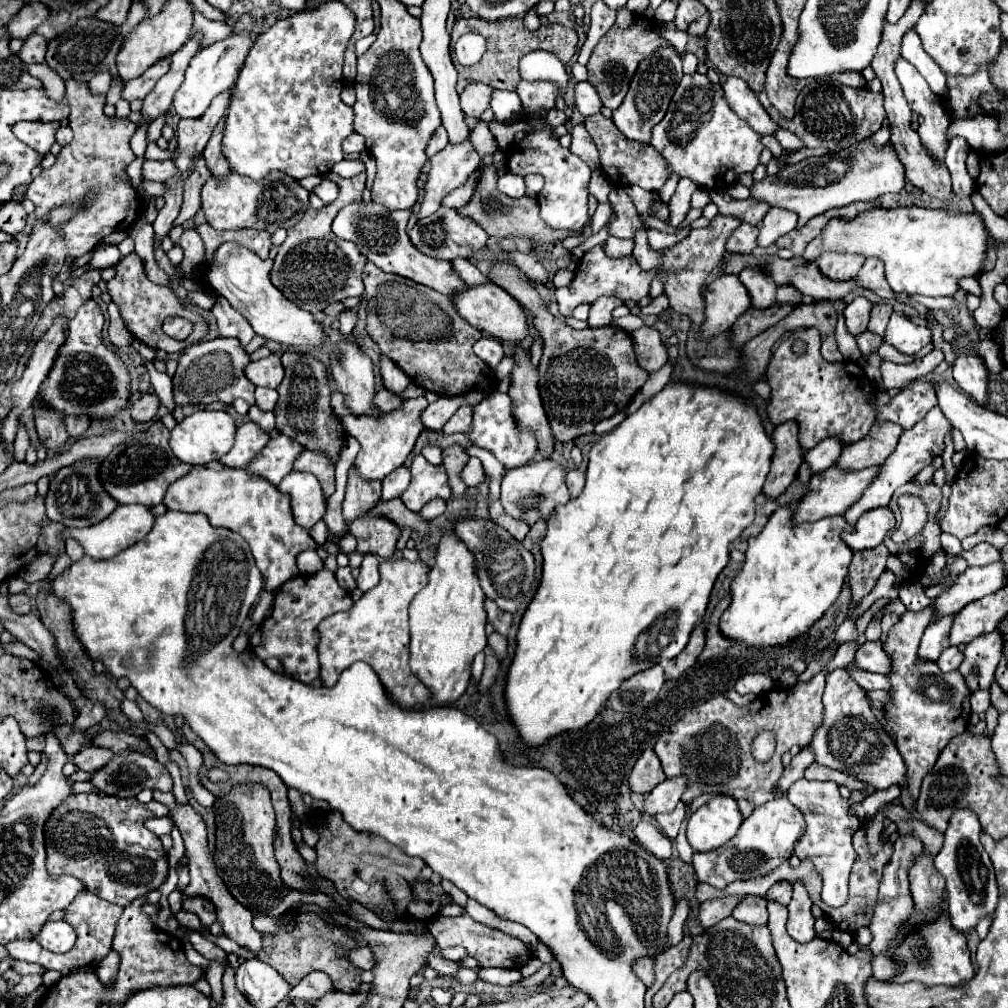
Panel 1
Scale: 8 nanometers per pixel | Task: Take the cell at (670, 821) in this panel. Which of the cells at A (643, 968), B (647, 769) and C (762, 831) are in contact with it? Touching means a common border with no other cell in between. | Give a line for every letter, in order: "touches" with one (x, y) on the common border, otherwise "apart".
A: apart
B: apart
C: apart

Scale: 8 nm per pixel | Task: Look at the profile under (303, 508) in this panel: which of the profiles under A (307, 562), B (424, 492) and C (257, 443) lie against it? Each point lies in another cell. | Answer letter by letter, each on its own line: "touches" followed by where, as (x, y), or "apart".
A: apart
B: apart
C: apart

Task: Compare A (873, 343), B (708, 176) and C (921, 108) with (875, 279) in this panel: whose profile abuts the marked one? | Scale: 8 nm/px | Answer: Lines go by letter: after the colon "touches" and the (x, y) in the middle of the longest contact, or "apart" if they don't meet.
A: apart
B: apart
C: apart

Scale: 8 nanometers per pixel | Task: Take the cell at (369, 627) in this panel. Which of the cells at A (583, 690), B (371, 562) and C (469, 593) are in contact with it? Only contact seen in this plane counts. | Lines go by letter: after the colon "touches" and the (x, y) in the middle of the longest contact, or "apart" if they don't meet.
A: apart
B: touches (378, 580)
C: touches (409, 643)

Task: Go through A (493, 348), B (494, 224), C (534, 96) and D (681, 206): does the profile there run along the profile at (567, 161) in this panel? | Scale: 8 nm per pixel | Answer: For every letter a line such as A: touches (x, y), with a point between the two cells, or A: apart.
A: apart
B: touches (549, 225)
C: touches (537, 113)
D: apart

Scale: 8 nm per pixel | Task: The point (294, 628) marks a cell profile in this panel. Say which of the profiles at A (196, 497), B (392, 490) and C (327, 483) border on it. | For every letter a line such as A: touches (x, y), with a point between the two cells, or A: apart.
A: touches (285, 582)
B: apart
C: apart

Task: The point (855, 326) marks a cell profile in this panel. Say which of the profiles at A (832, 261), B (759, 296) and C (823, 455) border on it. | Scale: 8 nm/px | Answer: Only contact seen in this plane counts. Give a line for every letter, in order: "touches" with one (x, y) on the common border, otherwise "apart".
A: apart
B: apart
C: apart

